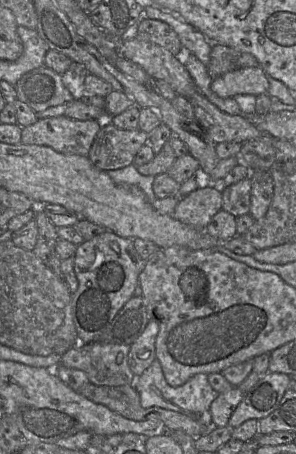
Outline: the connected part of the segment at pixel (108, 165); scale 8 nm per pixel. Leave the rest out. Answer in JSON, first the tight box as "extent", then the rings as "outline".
{"extent":[87,120,148,171],"outline":[[[103,120],[87,154],[98,169],[108,171],[133,163],[138,150],[148,143],[148,134],[142,130],[120,129]]]}

